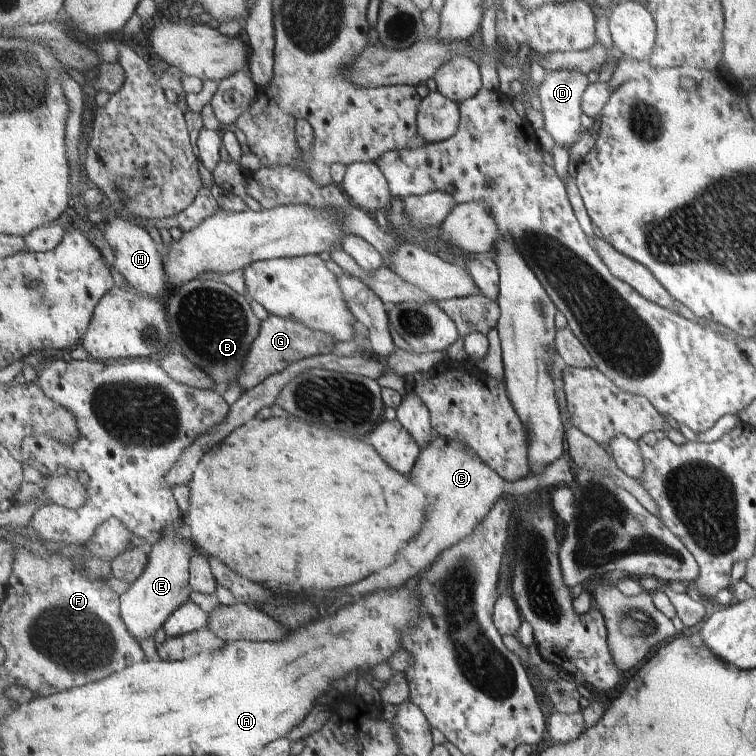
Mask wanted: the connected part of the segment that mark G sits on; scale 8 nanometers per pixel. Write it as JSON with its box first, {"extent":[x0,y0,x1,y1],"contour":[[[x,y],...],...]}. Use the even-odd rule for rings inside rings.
{"extent":[240,315,336,390],"contour":[[[269,315],[269,318],[263,321],[258,340],[254,341],[246,364],[240,373],[240,385],[246,390],[253,389],[295,362],[332,353],[335,350],[335,344],[336,341],[326,333],[310,330],[303,324],[276,315]]]}

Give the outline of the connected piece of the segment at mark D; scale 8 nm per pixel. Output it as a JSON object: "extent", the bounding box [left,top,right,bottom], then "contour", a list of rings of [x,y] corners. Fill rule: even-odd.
{"extent":[540,69,590,152],"contour":[[[560,69],[547,72],[540,85],[541,114],[543,117],[543,130],[551,136],[556,146],[567,147],[570,152],[577,141],[577,134],[581,127],[581,116],[584,114],[583,96],[590,86],[589,76],[578,71]]]}

